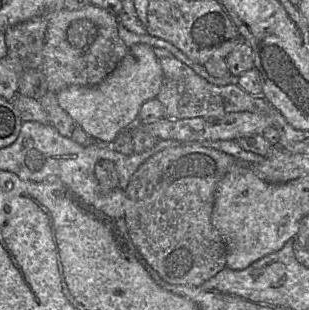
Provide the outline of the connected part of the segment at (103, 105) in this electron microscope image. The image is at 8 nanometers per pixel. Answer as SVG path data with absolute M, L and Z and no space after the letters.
M135 44L128 49L126 56L104 81L95 86L70 85L58 93L59 105L90 135L96 142L110 144L117 135L138 121L142 104L157 97L163 80L163 70L153 47Z

